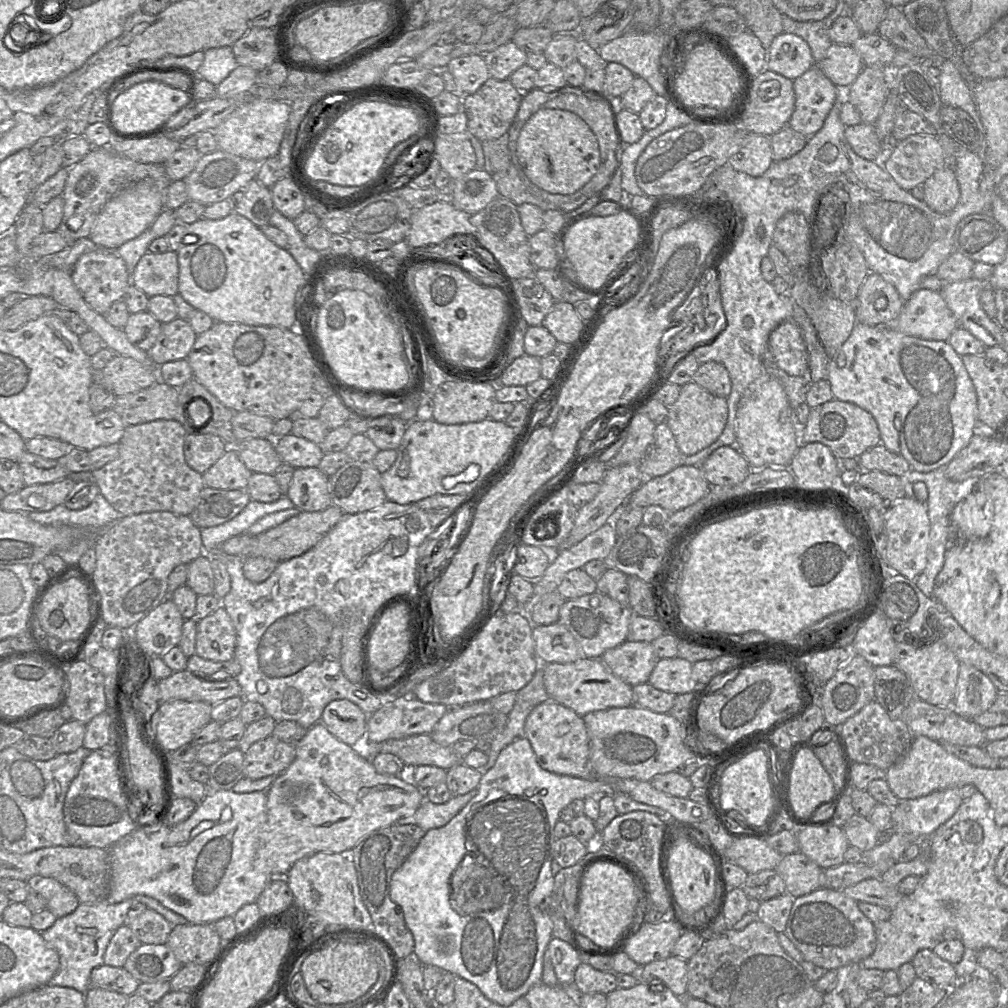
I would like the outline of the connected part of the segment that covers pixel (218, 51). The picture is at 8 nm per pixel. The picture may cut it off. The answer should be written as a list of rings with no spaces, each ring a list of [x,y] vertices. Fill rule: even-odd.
[[[232,46],[210,48],[204,51],[204,61],[198,70],[197,79],[218,86],[238,66]]]

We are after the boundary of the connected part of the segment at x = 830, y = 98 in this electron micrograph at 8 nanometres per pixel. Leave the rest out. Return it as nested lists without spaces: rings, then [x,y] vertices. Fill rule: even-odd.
[[[815,65],[793,80],[795,107],[788,126],[806,138],[823,126],[837,98],[837,87]]]

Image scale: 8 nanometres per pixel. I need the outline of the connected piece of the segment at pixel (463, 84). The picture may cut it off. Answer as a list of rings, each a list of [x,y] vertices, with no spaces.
[[[483,54],[454,58],[445,69],[453,75],[461,97],[475,93],[491,77]]]

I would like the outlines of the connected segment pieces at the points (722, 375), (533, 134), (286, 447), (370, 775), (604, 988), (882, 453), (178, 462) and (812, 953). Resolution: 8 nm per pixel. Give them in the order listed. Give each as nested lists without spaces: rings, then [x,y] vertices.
[[[716,361],[700,364],[692,381],[719,397],[727,398],[732,390],[732,381],[727,368]]]
[[[541,107],[523,125],[517,140],[517,158],[526,176],[553,194],[572,194],[587,184],[600,166],[596,136],[571,111]]]
[[[293,433],[273,439],[283,463],[294,468],[317,467],[324,456],[319,445]]]
[[[320,721],[310,727],[305,736],[296,743],[295,760],[284,772],[277,776],[273,784],[267,790],[266,822],[262,825],[261,831],[257,837],[257,851],[255,853],[254,866],[257,870],[264,872],[265,874],[270,874],[275,877],[284,877],[298,860],[315,853],[326,852],[349,854],[363,836],[374,830],[392,825],[402,817],[413,814],[424,800],[424,791],[412,783],[410,775],[408,775],[407,778],[400,778],[399,776],[378,773],[371,761],[361,757],[353,750],[351,745],[348,745],[333,736]]]
[[[582,962],[578,965],[578,967],[575,970],[574,987],[579,993],[582,994],[598,992],[607,995],[608,993],[618,988],[616,981],[616,974],[620,973],[602,972],[596,970],[591,965]]]
[[[882,443],[868,449],[858,459],[861,470],[881,471],[902,476],[911,469],[905,458],[890,451]]]
[[[161,419],[127,426],[119,442],[118,457],[101,468],[92,470],[91,478],[99,487],[100,493],[121,516],[153,511],[190,515],[205,483],[202,474],[192,469],[185,460],[184,443],[187,434],[183,425],[177,420]]]
[[[821,887],[807,895],[794,898],[793,906],[791,908],[784,933],[795,945],[795,947],[801,952],[805,960],[812,962],[813,964],[820,966],[828,971],[836,970],[851,963],[861,963],[862,960],[869,957],[874,952],[876,948],[876,934],[874,924],[859,910],[857,904],[858,901],[845,895],[842,890],[832,889],[829,887]]]

